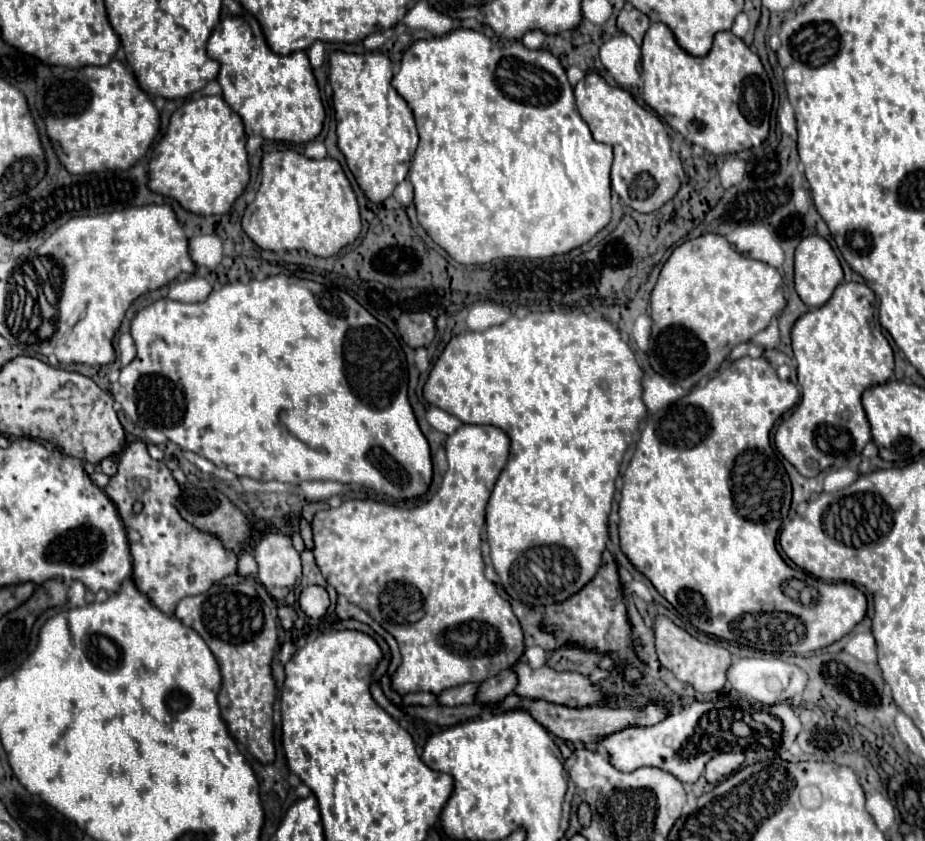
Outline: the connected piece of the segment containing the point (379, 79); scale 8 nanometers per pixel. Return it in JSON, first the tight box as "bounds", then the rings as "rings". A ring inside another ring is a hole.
{"bounds":[330,52,418,202],"rings":[[[382,52],[330,54],[330,86],[334,90],[338,148],[346,156],[362,192],[372,202],[384,202],[406,178],[418,146],[414,114],[406,100],[392,88],[392,62]]]}

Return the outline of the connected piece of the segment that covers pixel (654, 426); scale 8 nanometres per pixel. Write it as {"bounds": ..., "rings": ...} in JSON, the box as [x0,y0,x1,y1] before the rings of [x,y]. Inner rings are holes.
{"bounds":[620,356,866,656],"rings":[[[744,356],[736,362],[732,362],[728,368],[724,368],[722,372],[718,372],[712,380],[708,380],[704,386],[694,388],[688,396],[680,398],[678,402],[674,402],[672,406],[668,406],[666,410],[660,410],[656,414],[650,414],[646,420],[646,428],[640,434],[640,442],[636,446],[636,452],[622,476],[624,480],[624,488],[622,488],[622,500],[620,500],[620,548],[622,552],[630,558],[630,562],[654,584],[654,588],[684,616],[688,618],[696,628],[700,628],[706,634],[712,634],[716,638],[728,640],[728,642],[736,642],[740,646],[748,646],[754,650],[762,650],[762,652],[792,652],[798,656],[806,656],[808,652],[826,648],[830,644],[834,644],[836,640],[840,640],[842,636],[846,636],[858,622],[862,622],[864,614],[866,614],[866,596],[848,582],[824,582],[818,580],[814,576],[808,576],[802,570],[790,568],[782,556],[776,550],[776,534],[778,528],[782,524],[782,518],[788,516],[790,510],[790,500],[792,500],[792,488],[790,488],[790,478],[780,462],[780,458],[776,458],[776,452],[770,444],[770,430],[776,424],[776,420],[792,410],[800,400],[800,392],[792,382],[784,382],[778,378],[776,370],[768,364],[766,358],[750,358]],[[764,454],[766,454],[766,488],[764,488]],[[780,614],[792,614],[798,616],[804,624],[804,632],[800,632],[802,636],[798,640],[788,640],[784,634],[784,622],[776,622],[776,618]]]}

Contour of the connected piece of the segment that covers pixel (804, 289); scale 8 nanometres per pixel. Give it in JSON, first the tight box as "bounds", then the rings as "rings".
{"bounds":[794,236,844,308],"rings":[[[808,236],[806,240],[802,240],[802,244],[798,244],[796,260],[794,260],[794,282],[796,282],[798,296],[808,308],[824,306],[832,298],[834,288],[842,280],[844,280],[844,272],[840,260],[836,258],[832,246],[822,236]]]}

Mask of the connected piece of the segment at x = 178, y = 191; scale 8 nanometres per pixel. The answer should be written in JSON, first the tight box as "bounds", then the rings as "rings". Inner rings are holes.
{"bounds":[150,96,250,214],"rings":[[[200,96],[196,100],[188,100],[172,114],[168,132],[152,150],[150,188],[162,196],[178,200],[186,210],[194,214],[226,214],[250,180],[246,138],[248,136],[244,132],[242,118],[230,110],[222,96]]]}

